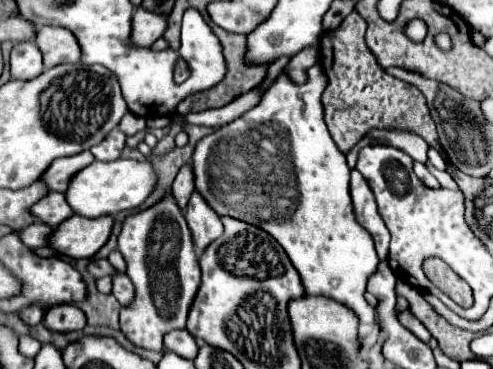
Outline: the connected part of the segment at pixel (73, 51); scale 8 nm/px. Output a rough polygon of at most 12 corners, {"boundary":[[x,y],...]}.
{"boundary":[[41,26],[35,44],[45,68],[75,64],[81,48],[71,30]]}

